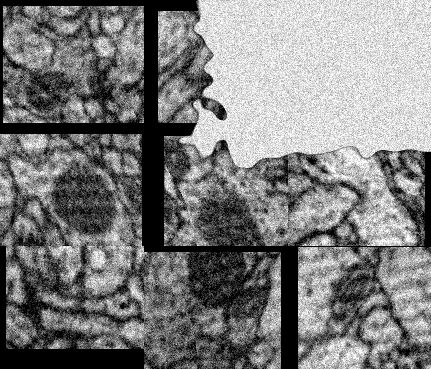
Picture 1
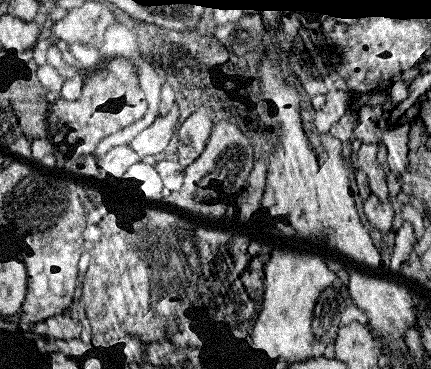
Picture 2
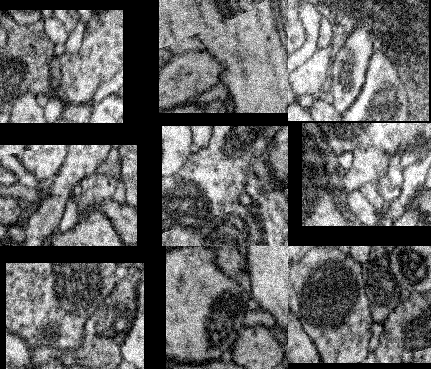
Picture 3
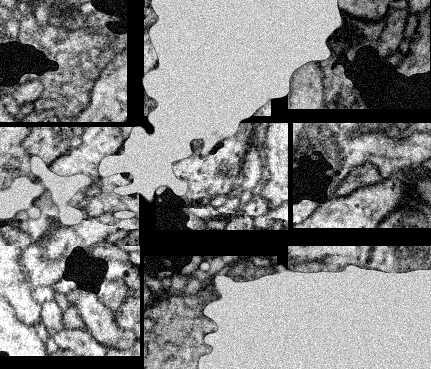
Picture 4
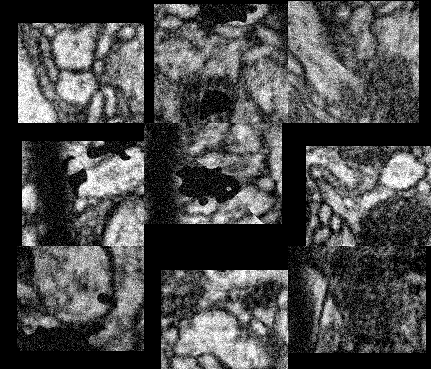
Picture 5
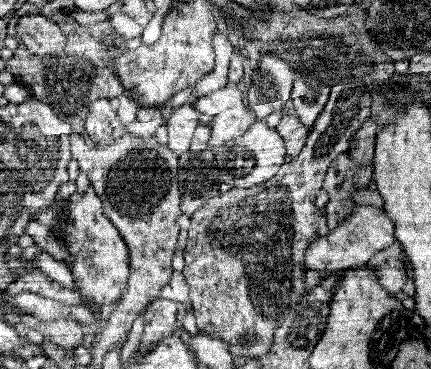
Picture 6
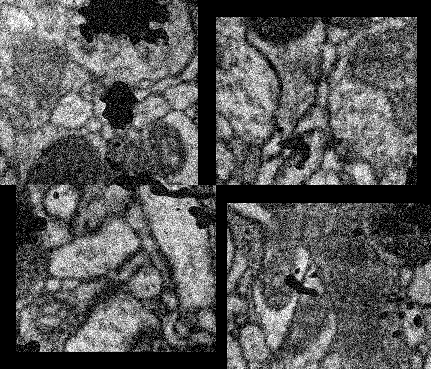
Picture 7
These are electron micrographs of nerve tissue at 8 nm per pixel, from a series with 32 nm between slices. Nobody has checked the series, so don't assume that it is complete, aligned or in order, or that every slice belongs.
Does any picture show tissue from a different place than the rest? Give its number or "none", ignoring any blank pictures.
4

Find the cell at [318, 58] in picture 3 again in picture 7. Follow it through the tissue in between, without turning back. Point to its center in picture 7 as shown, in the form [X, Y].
[180, 96]

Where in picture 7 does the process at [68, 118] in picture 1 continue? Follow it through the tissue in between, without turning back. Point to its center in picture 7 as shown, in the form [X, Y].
[72, 112]

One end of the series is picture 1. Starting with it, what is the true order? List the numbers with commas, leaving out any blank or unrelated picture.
1, 2, 3, 6, 5, 7

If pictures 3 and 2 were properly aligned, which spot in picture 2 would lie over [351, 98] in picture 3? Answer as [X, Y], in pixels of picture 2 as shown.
[197, 156]

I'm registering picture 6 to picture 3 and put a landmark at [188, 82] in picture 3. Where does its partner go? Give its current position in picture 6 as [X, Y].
[368, 240]

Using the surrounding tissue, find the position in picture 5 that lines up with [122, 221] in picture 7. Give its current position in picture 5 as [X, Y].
[255, 191]

